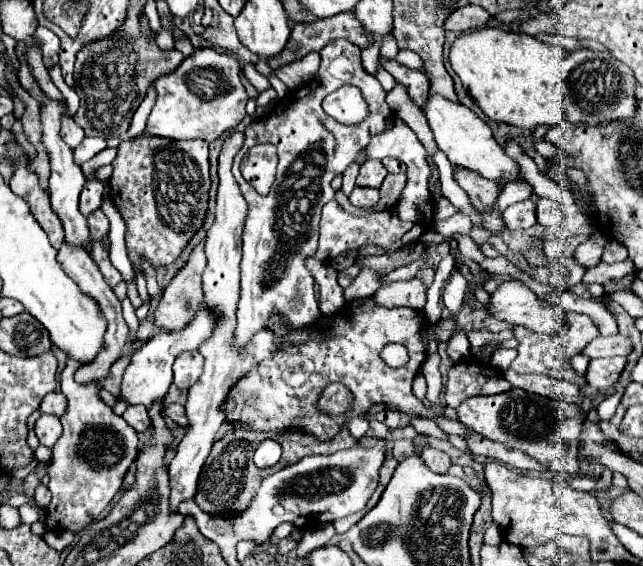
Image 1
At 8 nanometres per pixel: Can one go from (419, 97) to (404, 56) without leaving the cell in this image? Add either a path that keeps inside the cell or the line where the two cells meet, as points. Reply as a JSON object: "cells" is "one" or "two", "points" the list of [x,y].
{"cells":"two","points":[[396,59],[396,61],[399,62],[399,64],[402,64],[403,66],[410,68],[411,70],[418,70],[419,72],[426,73]]}

